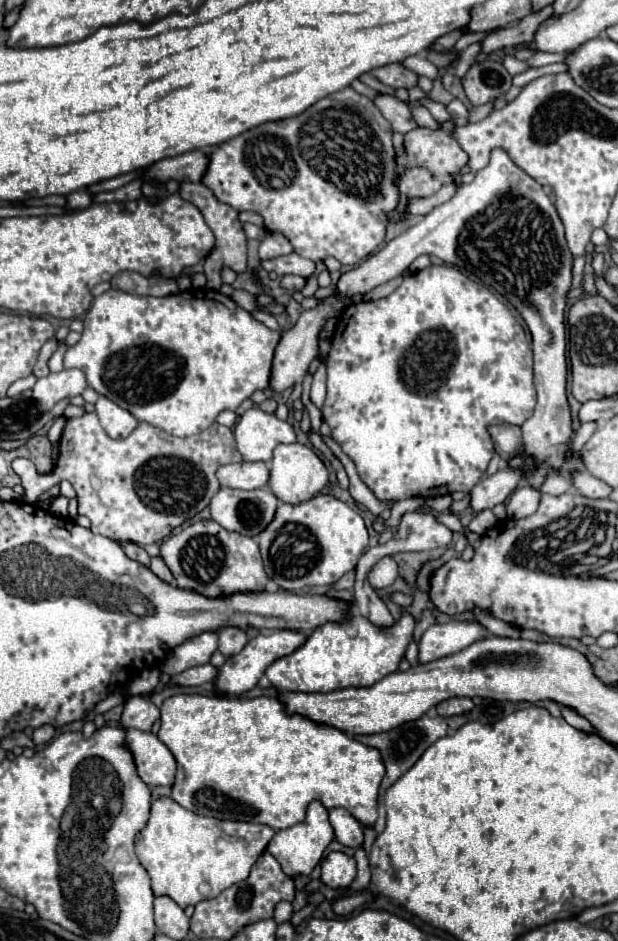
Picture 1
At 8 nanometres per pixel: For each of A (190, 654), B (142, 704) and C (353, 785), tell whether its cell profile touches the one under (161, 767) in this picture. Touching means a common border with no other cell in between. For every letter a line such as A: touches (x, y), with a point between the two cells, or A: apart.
A: apart
B: touches (138, 729)
C: touches (171, 754)

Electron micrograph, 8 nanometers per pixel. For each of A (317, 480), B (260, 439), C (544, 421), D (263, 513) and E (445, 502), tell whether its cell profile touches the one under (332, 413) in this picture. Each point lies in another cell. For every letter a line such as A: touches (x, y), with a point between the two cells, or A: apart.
A: apart
B: apart
C: touches (534, 386)
D: apart
E: touches (437, 495)

